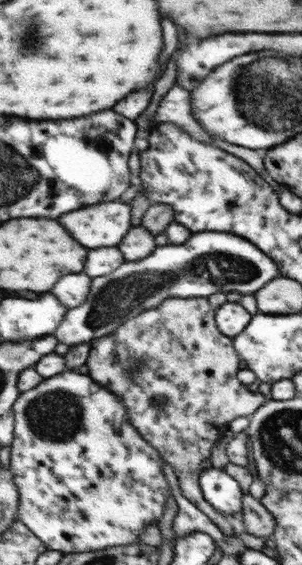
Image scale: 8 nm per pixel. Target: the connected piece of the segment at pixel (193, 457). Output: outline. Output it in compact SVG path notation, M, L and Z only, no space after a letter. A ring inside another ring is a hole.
M168 298L166 301L162 302L160 306L152 310L146 310L142 312L136 318L126 322L126 324L121 325L109 339L95 340L92 344L91 353L88 359L87 367L89 369L88 375L106 387L108 390L113 391L114 394L118 395L122 402L125 403L127 410L129 411L130 422L141 432L142 436L145 436L146 441L154 447L154 449L159 450L162 458L165 462L170 464L176 472L178 478L178 483L184 496L191 500L200 510L203 510L224 532L227 536L232 536L234 533L234 528L228 522L225 514L219 512L217 508L214 508L210 502L205 499L205 494L201 489L201 474L204 469L200 472L202 468L202 462L208 460L212 456L212 448L221 440L221 438L226 434L226 428L228 424L233 420L236 420L238 416L245 416L250 418L251 415L257 412L262 405L265 404L266 398L253 389L247 386L245 383L239 380L240 361L241 355L238 354L237 348L234 345L234 340L231 337L225 336L217 326L217 309L212 306L212 303L208 301L207 298Z

